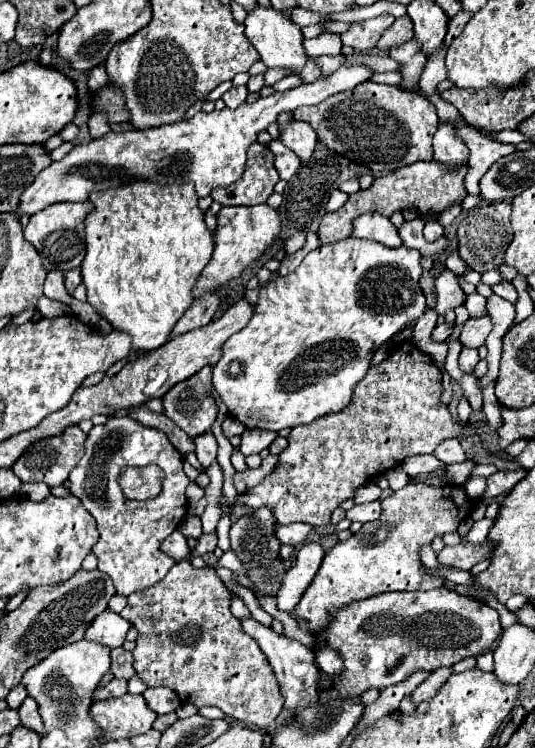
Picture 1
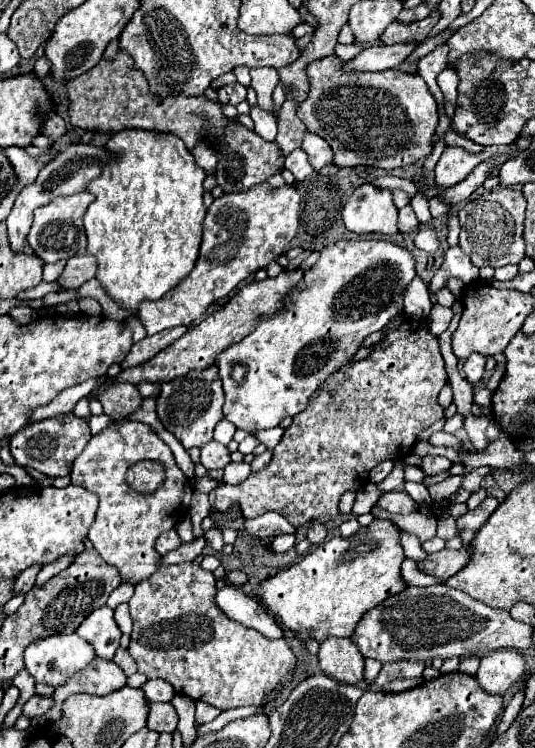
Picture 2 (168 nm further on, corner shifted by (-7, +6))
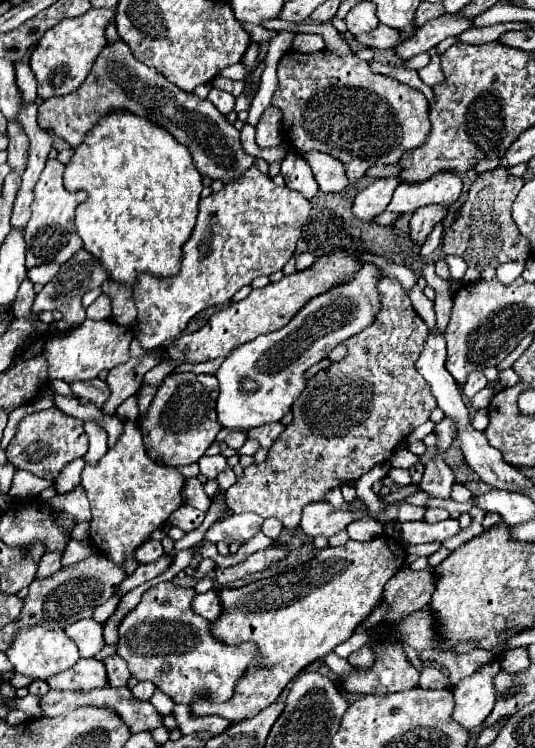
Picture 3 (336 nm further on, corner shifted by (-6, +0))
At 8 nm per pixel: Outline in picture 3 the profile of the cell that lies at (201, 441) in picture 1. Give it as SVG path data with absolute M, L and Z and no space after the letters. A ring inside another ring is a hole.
M204 455L198 461L198 465L200 465L200 473L204 473L208 479L216 479L216 475L226 469L226 457L224 455L214 455L214 457Z

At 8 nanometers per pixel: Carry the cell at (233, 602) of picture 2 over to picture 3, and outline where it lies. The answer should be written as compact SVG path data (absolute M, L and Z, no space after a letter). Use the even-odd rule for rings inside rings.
M210 589L206 593L200 593L192 599L192 611L204 619L218 619L218 611L222 611L222 607L218 607L218 593L216 589Z

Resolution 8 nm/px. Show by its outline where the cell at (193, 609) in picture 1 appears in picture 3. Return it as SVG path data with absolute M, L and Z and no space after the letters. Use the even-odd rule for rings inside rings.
M172 581L160 583L152 589L148 589L140 603L120 621L118 625L118 645L116 645L116 653L128 663L130 673L138 679L138 681L152 681L160 691L164 691L174 703L192 703L196 697L196 693L200 689L208 691L208 699L212 703L216 701L228 701L232 691L234 691L234 683L246 673L246 667L254 661L260 659L258 649L252 643L244 643L238 647L226 647L224 643L218 643L218 639L214 639L210 635L210 621L194 615L190 611L190 599L194 599L196 591L190 587L176 587Z

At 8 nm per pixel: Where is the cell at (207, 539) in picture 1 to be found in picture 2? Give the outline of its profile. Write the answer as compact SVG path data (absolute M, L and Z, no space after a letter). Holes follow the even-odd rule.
M197 537L191 543L183 543L179 549L163 555L163 565L173 565L173 563L185 563L185 561L193 561L197 555L201 555L201 551L205 549L207 541L205 537Z

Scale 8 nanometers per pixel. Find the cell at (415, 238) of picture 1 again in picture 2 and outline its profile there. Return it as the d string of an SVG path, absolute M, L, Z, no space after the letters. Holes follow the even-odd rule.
M411 205L403 207L403 209L399 211L399 231L401 231L401 233L413 233L413 231L417 231L417 229L419 229L419 221L417 221Z

